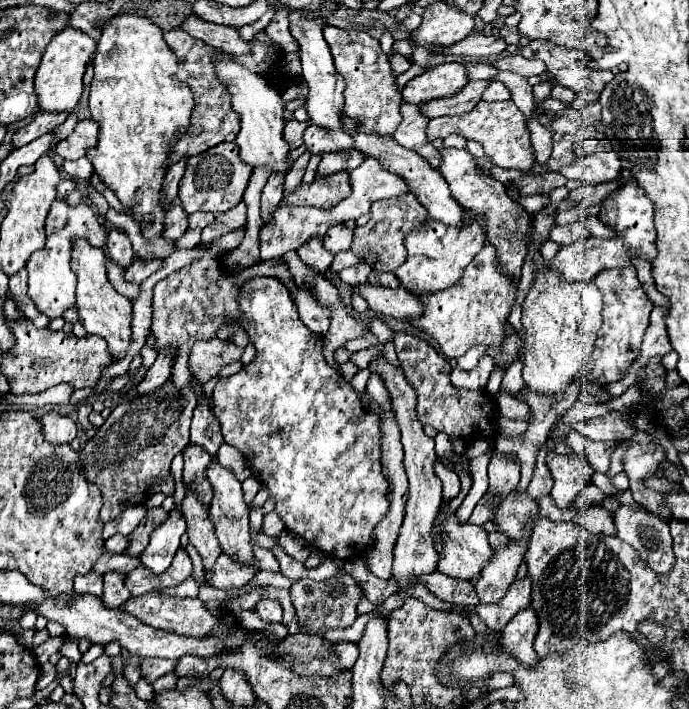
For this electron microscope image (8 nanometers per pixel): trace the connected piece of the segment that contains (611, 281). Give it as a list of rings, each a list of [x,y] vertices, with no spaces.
[[[632,267],[600,271],[594,277],[594,283],[604,293],[604,297],[602,297],[602,301],[604,301],[602,325],[596,331],[594,351],[592,351],[590,359],[586,361],[586,367],[582,367],[580,375],[584,379],[588,379],[590,383],[616,383],[626,377],[626,371],[640,355],[642,335],[648,327],[648,315],[654,305],[646,295],[642,295],[644,289],[642,289],[640,281],[636,277],[636,271]]]

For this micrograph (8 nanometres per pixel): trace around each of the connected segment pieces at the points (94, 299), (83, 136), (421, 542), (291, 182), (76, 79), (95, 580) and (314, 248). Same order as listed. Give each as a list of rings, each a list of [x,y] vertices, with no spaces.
[[[86,239],[74,241],[72,247],[72,271],[78,277],[76,285],[76,311],[80,317],[80,323],[90,335],[98,335],[108,343],[108,351],[114,359],[122,359],[128,345],[130,345],[130,323],[132,323],[132,301],[124,295],[120,295],[106,275],[106,253],[98,247],[92,247]]]
[[[92,119],[80,121],[76,129],[56,145],[56,153],[62,159],[80,159],[86,155],[90,147],[96,145],[98,141],[96,137],[98,137],[98,123],[94,123]]]
[[[384,357],[376,359],[370,363],[370,369],[378,371],[386,383],[386,389],[392,397],[392,405],[394,411],[398,415],[398,425],[402,429],[402,445],[404,445],[404,467],[408,473],[408,481],[410,481],[410,489],[408,489],[408,503],[406,503],[406,519],[402,523],[396,547],[394,547],[394,571],[392,577],[400,583],[400,591],[414,585],[418,575],[426,575],[436,571],[436,563],[438,563],[438,553],[434,549],[434,541],[432,541],[432,521],[438,515],[438,509],[442,505],[442,483],[434,473],[434,463],[436,463],[436,451],[434,451],[434,439],[430,439],[424,429],[422,423],[416,419],[416,391],[412,389],[412,385],[406,381],[406,377],[402,375],[400,369],[392,367],[390,363],[386,363]]]
[[[306,151],[293,163],[292,169],[285,177],[284,194],[293,192],[300,185],[310,157],[311,154]]]
[[[66,27],[62,29],[46,47],[42,55],[42,63],[36,71],[36,93],[38,93],[38,103],[42,111],[50,113],[60,113],[60,111],[72,111],[82,95],[82,77],[86,71],[86,65],[92,59],[92,53],[96,51],[96,41],[88,37],[84,31]]]
[[[90,571],[88,575],[78,575],[74,579],[74,589],[80,593],[80,595],[94,595],[94,597],[102,597],[102,575]]]
[[[322,237],[310,239],[310,243],[304,243],[296,253],[316,273],[324,273],[326,269],[330,269],[330,263],[334,259],[334,255],[324,249]]]

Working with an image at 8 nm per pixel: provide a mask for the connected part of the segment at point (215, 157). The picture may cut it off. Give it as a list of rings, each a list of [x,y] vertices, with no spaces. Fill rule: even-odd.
[[[222,143],[186,161],[186,173],[180,179],[178,199],[186,213],[196,213],[196,211],[226,213],[228,209],[232,209],[242,201],[250,175],[252,175],[252,167],[246,167],[246,163],[238,159],[238,147],[234,147],[234,143]]]

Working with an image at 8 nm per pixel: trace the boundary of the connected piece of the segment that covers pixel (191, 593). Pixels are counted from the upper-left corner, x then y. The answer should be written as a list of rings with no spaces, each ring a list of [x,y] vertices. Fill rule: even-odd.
[[[188,577],[184,583],[180,583],[174,589],[164,589],[166,595],[174,595],[174,597],[198,597],[198,589],[200,585],[194,581],[194,577]]]

